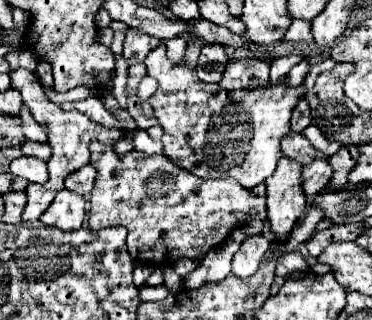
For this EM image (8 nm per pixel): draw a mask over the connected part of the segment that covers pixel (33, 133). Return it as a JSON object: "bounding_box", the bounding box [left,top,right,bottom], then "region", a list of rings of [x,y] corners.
{"bounding_box":[20,106,46,142],"region":[[[22,106],[20,110],[20,118],[24,122],[24,136],[28,136],[28,140],[36,140],[36,142],[46,142],[46,132],[42,130],[42,126],[32,118],[30,110],[26,106]]]}

